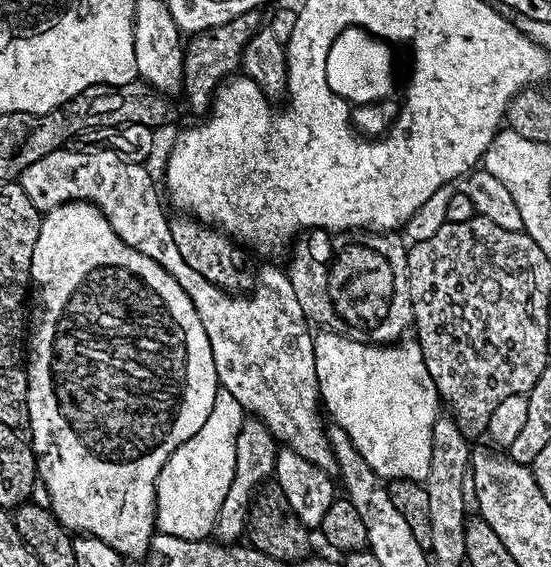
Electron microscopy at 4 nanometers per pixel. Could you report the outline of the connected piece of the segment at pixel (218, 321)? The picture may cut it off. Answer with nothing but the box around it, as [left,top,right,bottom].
[17,146,335,474]

